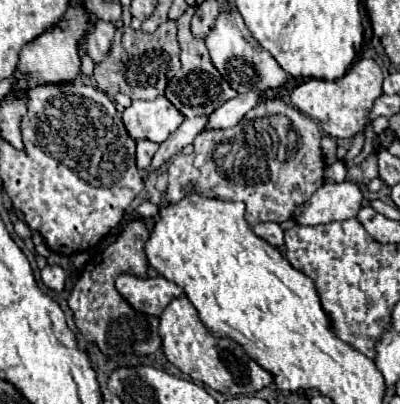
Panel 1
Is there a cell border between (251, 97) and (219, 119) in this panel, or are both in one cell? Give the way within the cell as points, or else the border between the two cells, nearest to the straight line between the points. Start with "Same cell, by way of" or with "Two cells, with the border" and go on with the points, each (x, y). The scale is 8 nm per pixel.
Same cell, by way of (236, 109)

